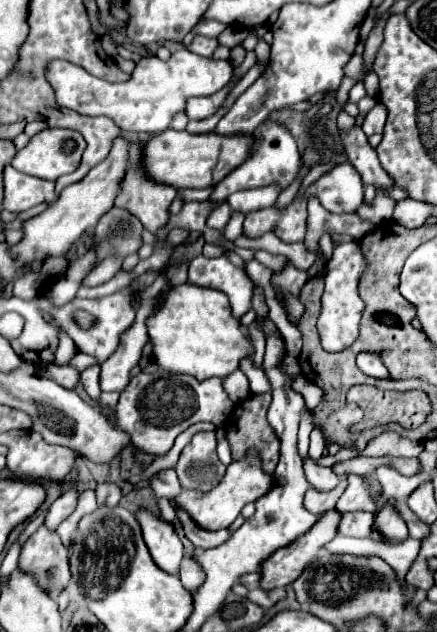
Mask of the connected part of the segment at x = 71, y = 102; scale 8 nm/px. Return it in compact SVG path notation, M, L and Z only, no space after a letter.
M186 48L172 52L170 60L160 60L158 56L142 58L136 64L130 80L118 84L100 80L66 60L50 60L46 64L46 80L56 92L58 106L74 110L82 116L108 116L120 130L136 134L156 134L168 130L174 116L186 112L188 98L212 96L226 86L230 78L232 64L228 60L196 56Z

